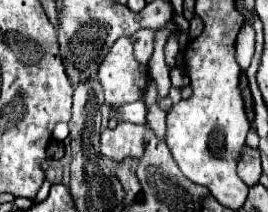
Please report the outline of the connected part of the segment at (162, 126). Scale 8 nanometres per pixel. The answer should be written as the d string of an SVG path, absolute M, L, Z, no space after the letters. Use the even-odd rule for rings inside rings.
M156 105L148 111L148 125L150 129L156 133L156 137L164 139L166 137L166 111L164 109L158 109Z

